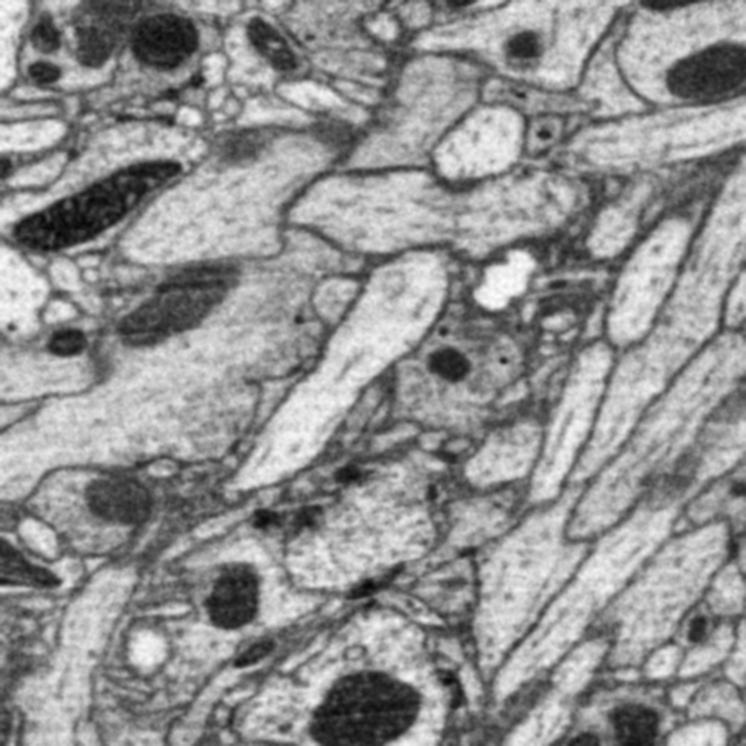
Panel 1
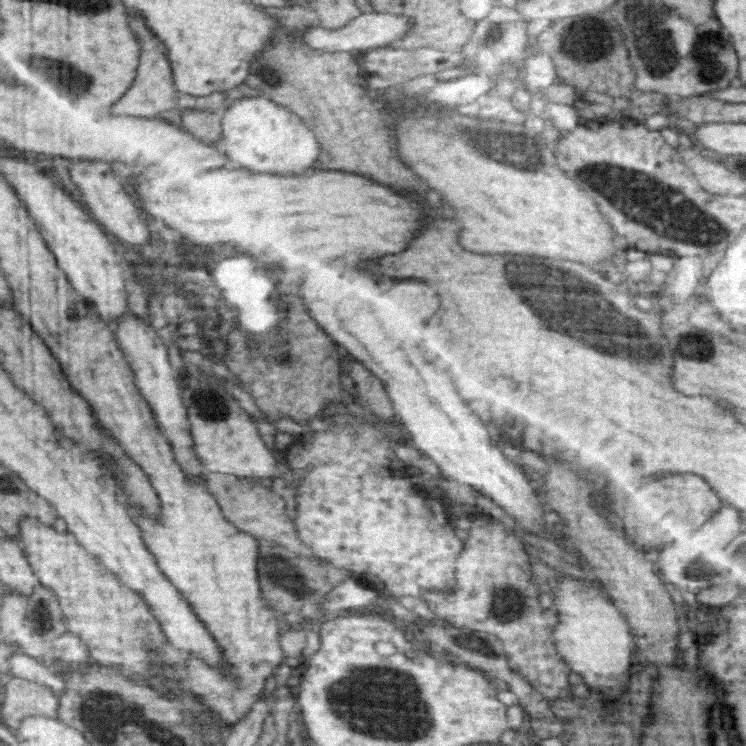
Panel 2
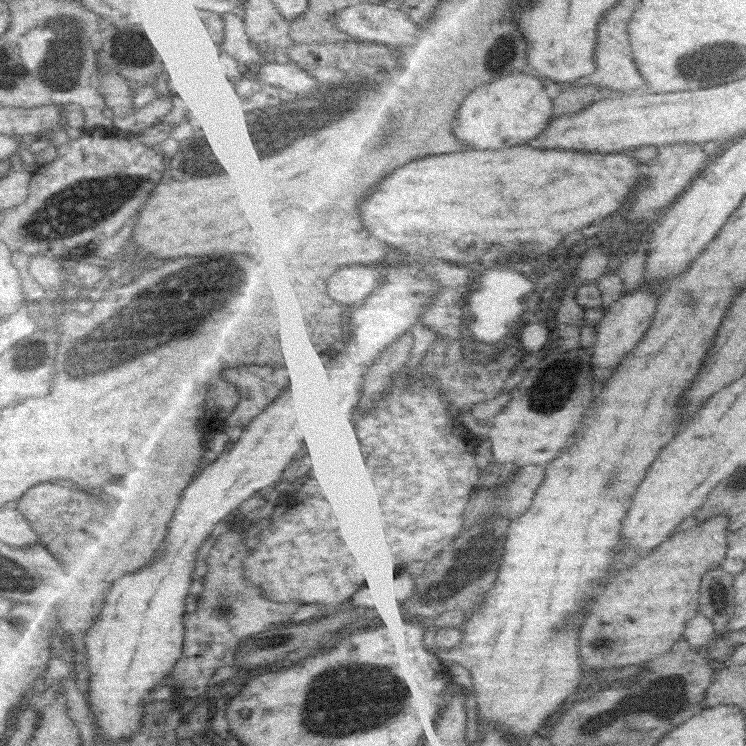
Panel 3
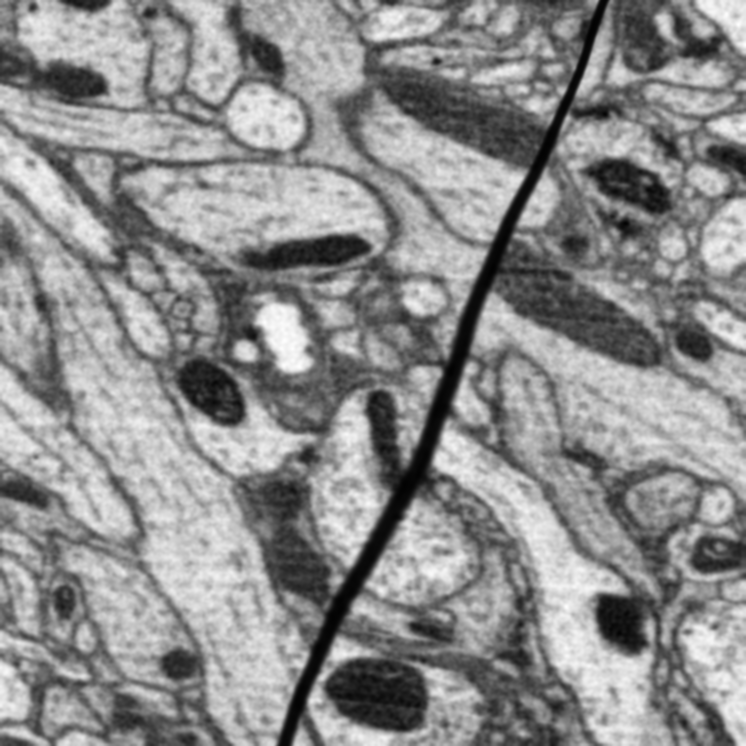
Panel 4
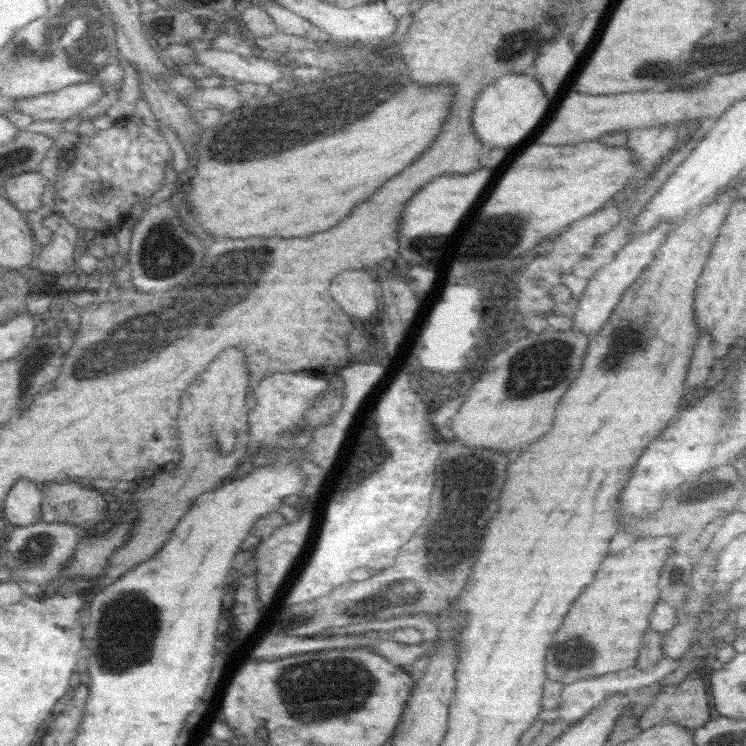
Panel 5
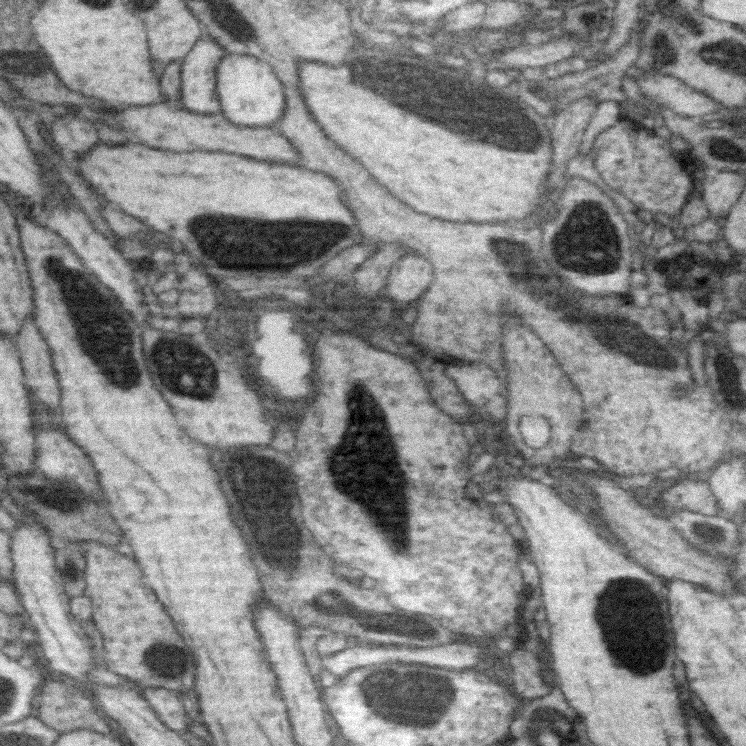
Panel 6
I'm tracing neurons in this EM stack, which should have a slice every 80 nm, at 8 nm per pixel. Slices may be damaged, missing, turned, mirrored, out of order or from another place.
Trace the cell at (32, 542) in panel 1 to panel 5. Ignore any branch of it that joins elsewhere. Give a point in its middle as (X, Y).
(23, 507)

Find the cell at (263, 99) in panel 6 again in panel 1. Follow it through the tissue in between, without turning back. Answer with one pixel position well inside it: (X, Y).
(486, 144)

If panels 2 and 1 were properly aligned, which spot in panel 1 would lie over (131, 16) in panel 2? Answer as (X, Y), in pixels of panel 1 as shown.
(620, 12)

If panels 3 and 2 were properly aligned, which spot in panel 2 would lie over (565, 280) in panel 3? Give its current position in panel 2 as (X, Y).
(193, 288)

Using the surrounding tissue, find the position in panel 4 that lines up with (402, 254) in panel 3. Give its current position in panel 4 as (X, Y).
(369, 269)

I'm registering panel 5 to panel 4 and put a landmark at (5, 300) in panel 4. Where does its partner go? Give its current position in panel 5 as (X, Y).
(735, 293)

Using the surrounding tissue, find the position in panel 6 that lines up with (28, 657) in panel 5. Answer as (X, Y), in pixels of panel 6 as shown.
(726, 652)

